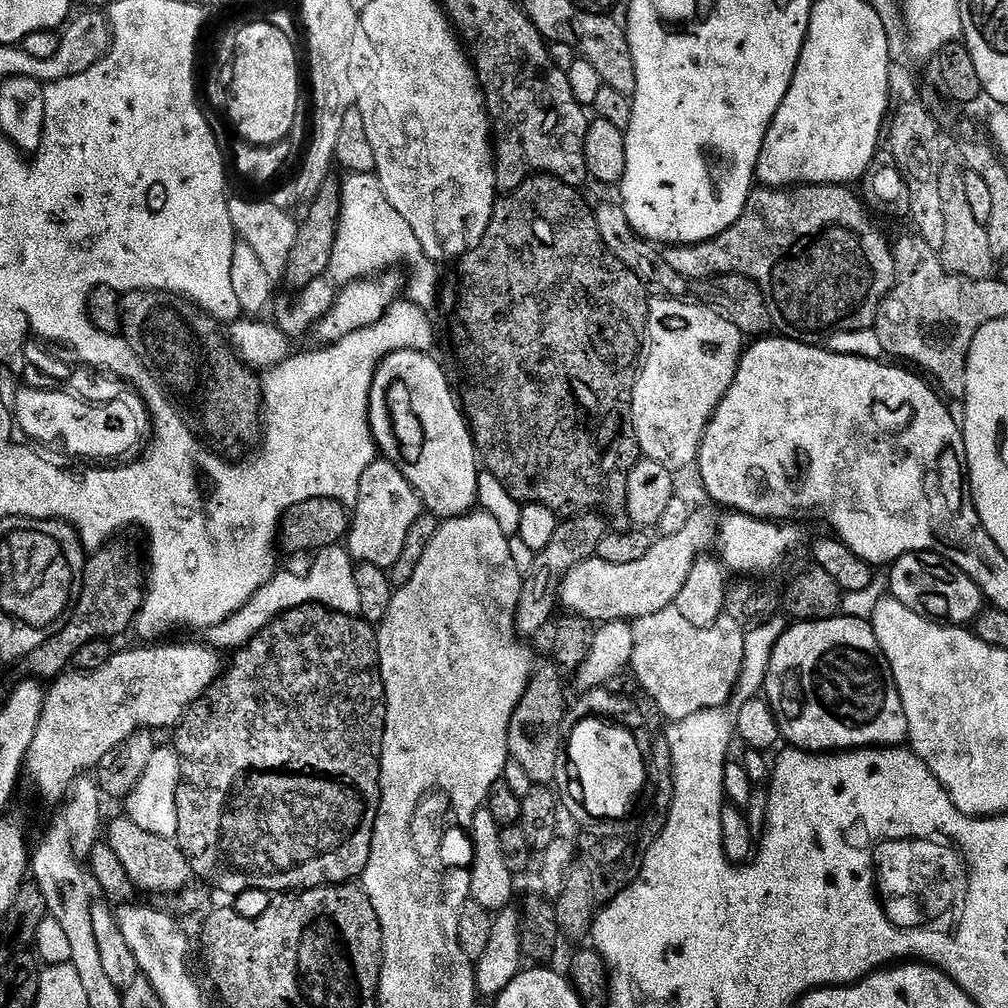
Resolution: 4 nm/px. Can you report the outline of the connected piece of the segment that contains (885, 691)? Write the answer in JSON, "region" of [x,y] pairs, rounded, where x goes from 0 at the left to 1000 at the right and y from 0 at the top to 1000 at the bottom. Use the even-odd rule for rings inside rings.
{"region":[[[834,609],[828,611],[826,615],[804,615],[801,617],[790,617],[782,621],[775,632],[772,633],[771,640],[768,641],[767,651],[764,653],[762,661],[762,671],[759,673],[756,684],[757,689],[762,689],[761,697],[765,705],[769,707],[769,713],[774,721],[775,731],[790,743],[798,743],[808,747],[832,747],[834,744],[848,744],[850,742],[868,742],[870,740],[893,740],[901,733],[901,713],[895,700],[895,692],[891,688],[889,679],[881,666],[881,654],[877,652],[877,646],[873,643],[871,633],[867,629],[864,618],[860,614],[852,615],[849,611]],[[802,702],[808,702],[808,710],[813,712],[813,720],[792,720],[796,712],[800,712]]]}

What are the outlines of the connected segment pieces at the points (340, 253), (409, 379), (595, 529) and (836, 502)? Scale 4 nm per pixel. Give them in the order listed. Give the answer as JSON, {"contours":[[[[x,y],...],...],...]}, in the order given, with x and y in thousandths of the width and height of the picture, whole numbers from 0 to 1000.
{"contours":[[[[365,173],[348,174],[340,182],[339,210],[324,264],[325,270],[335,282],[342,282],[374,273],[397,264],[393,262],[399,260],[409,264],[410,281],[407,280],[403,288],[405,298],[421,309],[430,309],[435,294],[436,263],[425,256],[410,226],[387,204],[377,189],[376,180]]],[[[399,346],[397,349],[389,349],[378,357],[377,361],[373,364],[373,370],[369,376],[369,386],[365,392],[365,423],[369,427],[368,436],[374,445],[384,455],[392,457],[394,463],[397,464],[398,470],[405,476],[407,482],[410,483],[420,503],[425,508],[429,507],[431,511],[437,512],[436,514],[447,514],[450,512],[461,511],[473,503],[473,492],[475,490],[475,472],[477,465],[474,463],[474,449],[472,446],[472,438],[468,436],[468,426],[465,425],[463,416],[458,408],[457,402],[454,400],[453,390],[448,388],[445,370],[442,365],[436,361],[429,353],[424,353],[421,347],[413,348],[411,346]]],[[[591,508],[578,509],[572,513],[566,513],[557,517],[548,532],[536,549],[529,555],[530,560],[526,569],[519,579],[518,589],[515,591],[512,602],[511,621],[512,628],[520,633],[525,633],[534,628],[546,615],[550,601],[552,602],[553,583],[560,570],[564,565],[571,563],[576,558],[588,555],[596,536],[603,529],[603,520],[598,511]]],[[[766,331],[761,335],[751,336],[749,339],[737,346],[734,354],[734,362],[730,368],[730,374],[728,379],[724,383],[724,387],[716,395],[716,399],[710,405],[710,410],[707,411],[706,416],[703,417],[700,427],[698,428],[698,434],[694,439],[694,448],[690,452],[689,463],[694,464],[694,476],[698,479],[698,488],[707,496],[710,500],[715,500],[716,503],[722,504],[718,506],[725,506],[726,508],[736,508],[741,512],[752,512],[760,516],[768,516],[771,518],[781,517],[786,514],[789,508],[814,508],[827,523],[830,524],[832,535],[836,536],[841,543],[847,546],[847,550],[851,550],[851,554],[855,554],[863,561],[877,560],[877,562],[884,561],[886,557],[892,555],[893,552],[899,551],[900,548],[929,548],[933,549],[933,534],[937,532],[942,532],[944,526],[968,526],[968,524],[976,524],[974,518],[970,514],[968,509],[967,498],[944,498],[944,492],[938,488],[938,482],[937,482],[937,476],[935,476],[935,460],[937,460],[937,454],[942,450],[942,448],[949,448],[951,452],[955,453],[956,450],[956,432],[951,420],[948,421],[944,418],[944,413],[940,410],[940,405],[912,377],[909,373],[904,373],[901,369],[896,369],[893,365],[884,365],[883,362],[877,361],[872,356],[859,357],[853,353],[836,353],[835,351],[829,351],[821,348],[820,344],[813,343],[813,345],[805,345],[805,340],[795,339],[790,335],[779,335],[774,331]]]]}

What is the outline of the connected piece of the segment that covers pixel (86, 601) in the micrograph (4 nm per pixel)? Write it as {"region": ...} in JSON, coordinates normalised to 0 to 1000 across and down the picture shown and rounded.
{"region":[[[108,539],[88,553],[90,555],[83,563],[81,573],[81,593],[74,596],[69,618],[60,629],[56,627],[49,630],[47,637],[27,651],[26,660],[31,670],[44,675],[55,674],[66,666],[65,661],[75,647],[87,637],[113,633],[132,622],[142,599],[145,575],[140,568],[137,570],[133,564],[127,563],[127,556],[120,548],[120,542],[115,539]]]}

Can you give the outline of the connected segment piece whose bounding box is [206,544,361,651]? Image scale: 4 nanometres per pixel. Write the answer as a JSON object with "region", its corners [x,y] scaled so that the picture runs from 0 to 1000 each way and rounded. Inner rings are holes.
{"region":[[[336,540],[320,542],[305,567],[304,571],[292,567],[275,566],[244,598],[227,614],[211,620],[205,626],[205,638],[216,645],[236,645],[243,641],[264,620],[270,618],[280,607],[298,603],[304,599],[318,599],[322,603],[329,603],[333,607],[343,608],[345,611],[357,610],[357,588],[353,579],[352,561],[344,545]]]}

